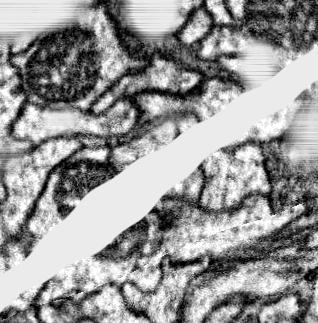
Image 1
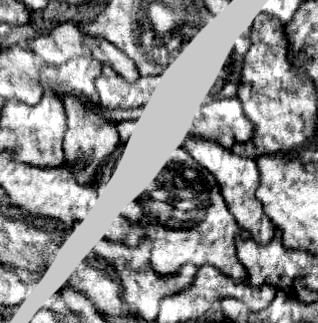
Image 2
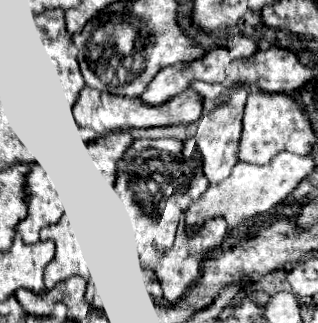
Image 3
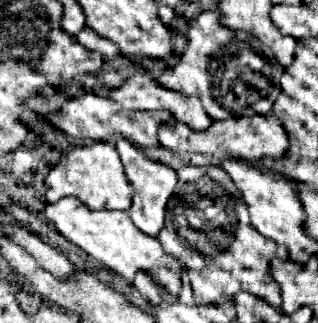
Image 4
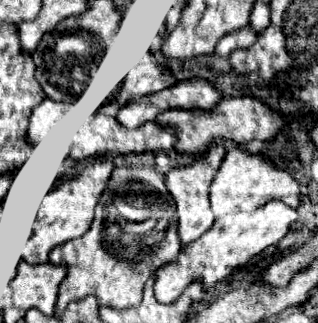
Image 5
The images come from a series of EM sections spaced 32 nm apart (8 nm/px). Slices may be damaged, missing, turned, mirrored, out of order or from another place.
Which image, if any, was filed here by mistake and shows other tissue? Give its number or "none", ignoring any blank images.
none

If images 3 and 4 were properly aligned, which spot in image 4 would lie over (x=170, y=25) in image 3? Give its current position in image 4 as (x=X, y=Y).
(x=188, y=52)

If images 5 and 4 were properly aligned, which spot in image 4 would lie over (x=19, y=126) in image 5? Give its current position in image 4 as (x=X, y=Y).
(x=297, y=141)

